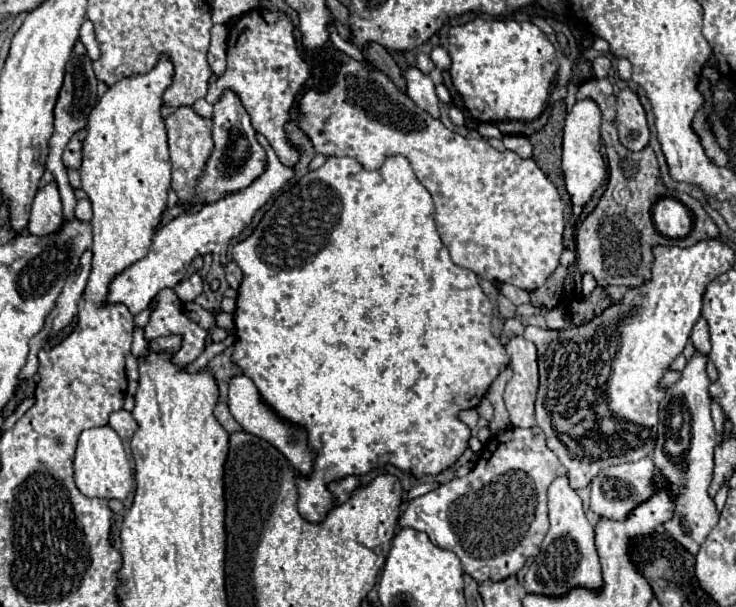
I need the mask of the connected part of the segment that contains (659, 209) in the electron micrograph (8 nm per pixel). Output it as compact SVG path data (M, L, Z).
M664 197L654 205L654 219L666 237L686 237L690 233L690 211L672 197Z

